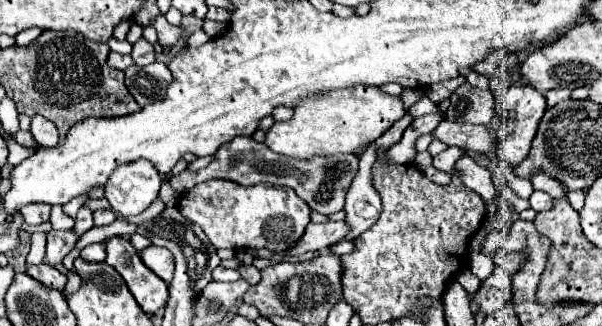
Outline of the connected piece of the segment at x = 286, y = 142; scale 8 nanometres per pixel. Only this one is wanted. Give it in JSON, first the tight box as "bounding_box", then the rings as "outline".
{"bounding_box":[265,86,405,160],"outline":[[[351,86],[343,90],[329,90],[317,96],[307,96],[293,110],[295,114],[291,120],[275,122],[267,130],[265,146],[269,146],[277,154],[297,160],[353,152],[355,148],[377,140],[393,126],[395,120],[405,114],[405,108],[397,96],[389,96],[373,86]]]}

